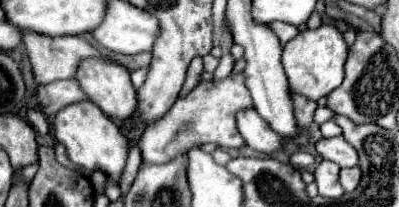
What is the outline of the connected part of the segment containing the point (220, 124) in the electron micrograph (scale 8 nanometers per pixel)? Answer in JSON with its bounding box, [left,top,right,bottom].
[140,74,252,164]

